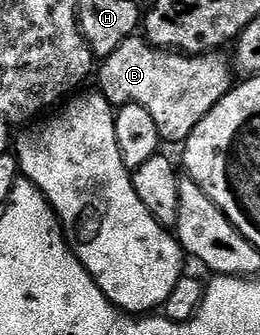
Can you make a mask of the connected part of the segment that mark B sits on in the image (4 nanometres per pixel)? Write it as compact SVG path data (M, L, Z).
M134 36L123 40L111 56L100 63L95 74L99 92L110 106L120 108L129 104L139 104L147 108L159 128L162 143L177 142L183 144L191 132L223 100L227 91L235 85L234 67L224 58L224 53L183 54L172 50L160 50L144 37Z

